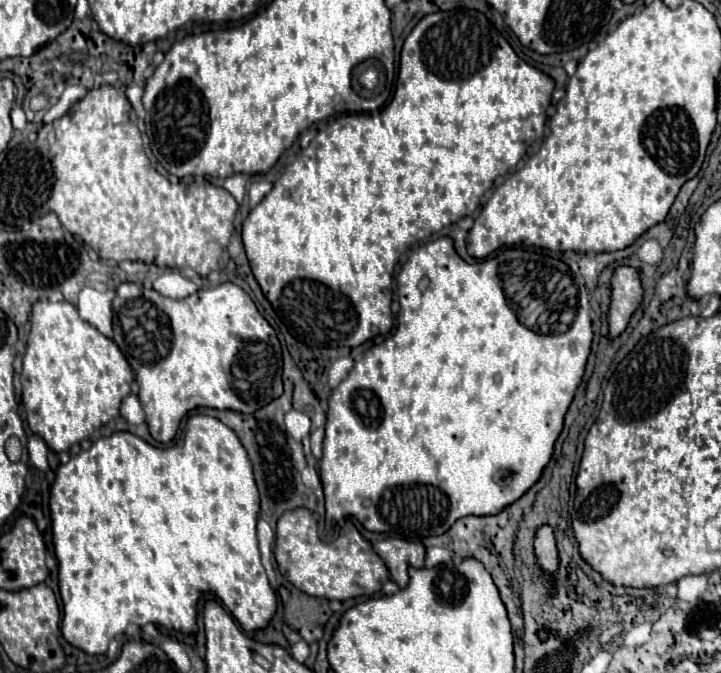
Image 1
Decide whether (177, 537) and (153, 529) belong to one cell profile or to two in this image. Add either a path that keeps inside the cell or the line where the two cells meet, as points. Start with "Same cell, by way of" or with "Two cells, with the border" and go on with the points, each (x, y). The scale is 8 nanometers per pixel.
Same cell, by way of (176, 538)

